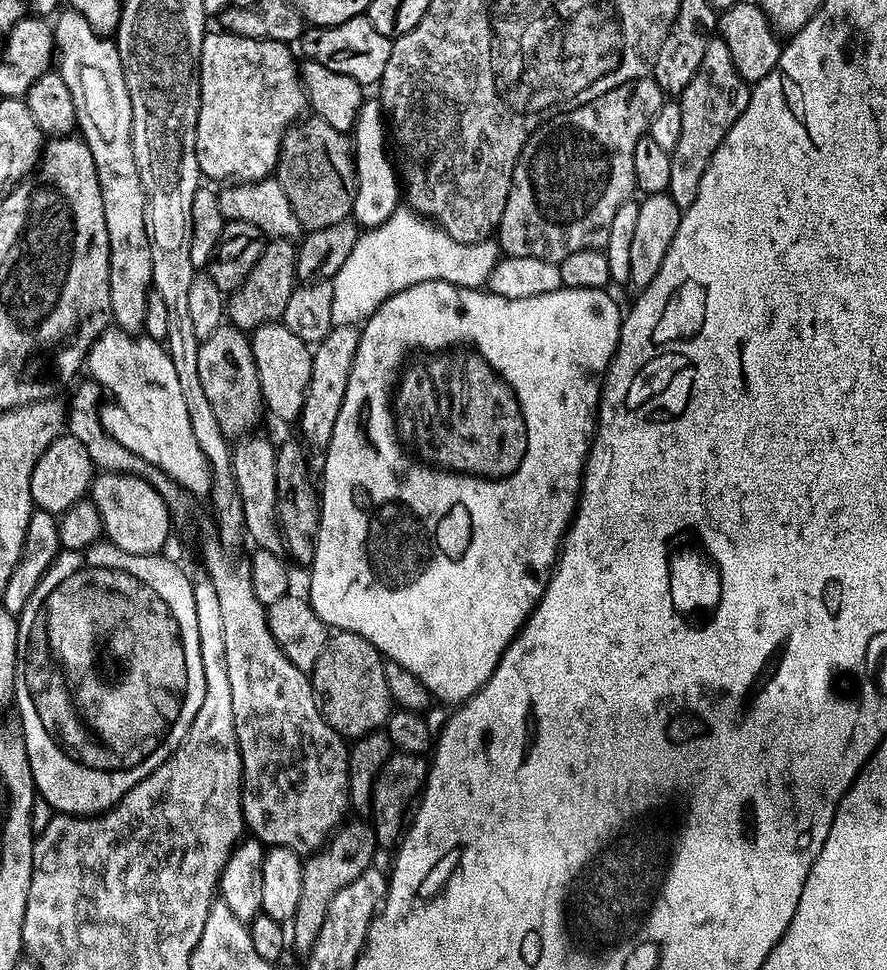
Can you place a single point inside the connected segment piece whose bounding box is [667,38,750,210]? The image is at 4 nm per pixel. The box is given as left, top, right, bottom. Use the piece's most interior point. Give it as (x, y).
(717, 94)

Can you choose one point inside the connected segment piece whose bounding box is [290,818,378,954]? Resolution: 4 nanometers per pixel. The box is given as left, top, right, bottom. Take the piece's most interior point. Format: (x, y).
(348, 851)

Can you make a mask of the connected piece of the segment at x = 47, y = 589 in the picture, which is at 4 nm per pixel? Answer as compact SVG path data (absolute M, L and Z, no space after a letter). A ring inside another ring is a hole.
M97 542L93 544L91 548L79 552L64 550L57 555L56 559L53 560L52 565L46 569L44 577L40 579L36 586L34 586L34 590L30 594L26 606L18 613L20 629L18 630L18 638L16 639L16 694L14 697L16 712L20 715L20 725L18 725L18 728L24 738L26 754L28 755L30 770L32 771L32 777L36 783L36 791L39 799L43 801L43 803L45 800L50 807L56 808L52 810L55 810L57 813L87 818L93 814L99 814L111 808L116 801L120 800L121 797L133 787L133 785L138 783L142 778L149 776L158 765L164 763L164 761L179 748L184 737L188 735L188 728L194 722L194 714L198 714L198 706L202 706L202 698L204 697L204 691L206 690L206 678L202 674L202 658L200 657L200 651L198 650L198 626L196 625L196 615L194 614L192 583L190 581L189 573L187 571L184 573L182 568L183 567L181 567L179 563L167 561L166 558L159 554L155 556L135 556L134 554L126 554L107 542ZM86 742L92 744L94 754L96 754L94 760L92 760L92 762L94 762L94 768L90 768L90 770L80 768L80 744L86 744Z

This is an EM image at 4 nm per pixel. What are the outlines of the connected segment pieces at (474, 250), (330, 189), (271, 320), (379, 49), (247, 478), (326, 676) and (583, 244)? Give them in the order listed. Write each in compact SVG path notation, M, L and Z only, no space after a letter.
M397 207L386 222L367 229L357 239L354 250L350 250L350 258L346 258L331 277L334 286L333 325L359 325L380 309L382 302L422 282L445 280L458 288L483 289L497 259L498 248L491 239L480 244L463 244L411 208Z
M315 114L309 115L307 118L301 119L295 126L284 129L274 179L282 186L301 229L313 232L322 230L326 226L334 226L334 222L342 222L352 216L352 202L356 197L354 145L345 133L334 130L334 126L330 126L330 122L326 122Z
M272 238L265 243L258 262L246 274L242 286L234 289L226 300L226 320L231 327L248 334L252 329L263 324L275 324L290 302L290 294L298 286L296 279L297 245L288 238Z
M361 14L341 24L327 26L308 26L300 33L298 47L309 60L317 60L322 66L334 70L338 74L346 74L354 78L362 86L375 85L386 70L386 62L390 62L392 40L378 34L367 15Z
M245 434L231 445L233 481L236 484L237 497L241 499L244 532L247 539L252 539L256 548L279 553L282 548L282 537L276 523L277 445L271 444L264 436L256 435Z
M336 630L329 635L322 654L318 654L318 662L314 662L310 679L324 721L341 736L364 736L387 725L394 701L386 682L385 663L380 649L362 638L362 634Z
M651 75L639 76L636 80L626 82L609 92L604 91L601 96L594 96L590 102L586 102L577 108L568 108L551 118L545 119L544 123L537 128L536 133L528 139L522 154L516 159L514 174L510 182L510 194L506 198L506 210L502 210L502 218L498 229L498 248L503 255L517 256L518 258L542 258L555 264L566 258L566 254L574 254L574 250L586 250L587 248L603 249L610 238L610 222L614 220L614 213L622 202L633 199L637 191L636 179L634 178L634 146L642 137L648 134L648 128L652 124L654 114L665 104L666 94L658 86L658 82Z

